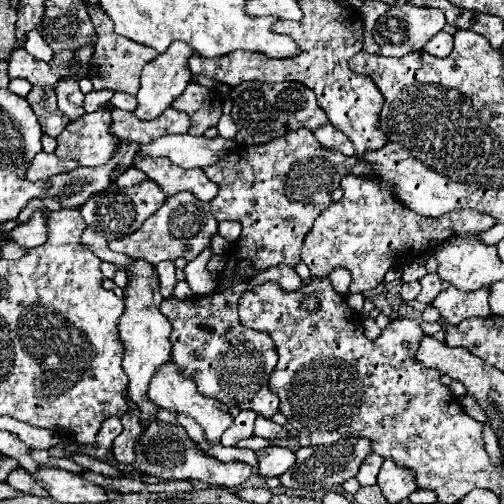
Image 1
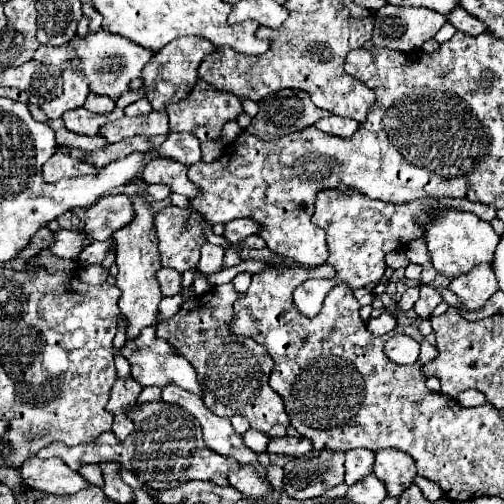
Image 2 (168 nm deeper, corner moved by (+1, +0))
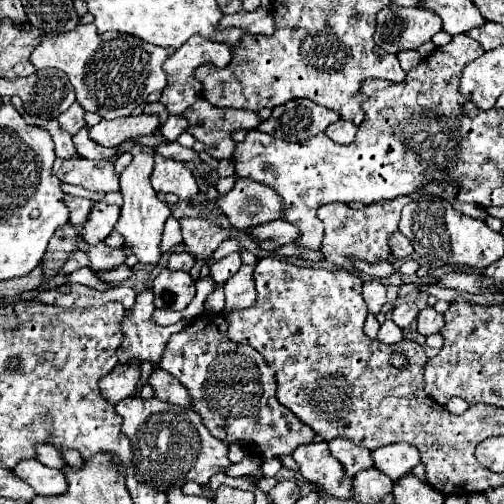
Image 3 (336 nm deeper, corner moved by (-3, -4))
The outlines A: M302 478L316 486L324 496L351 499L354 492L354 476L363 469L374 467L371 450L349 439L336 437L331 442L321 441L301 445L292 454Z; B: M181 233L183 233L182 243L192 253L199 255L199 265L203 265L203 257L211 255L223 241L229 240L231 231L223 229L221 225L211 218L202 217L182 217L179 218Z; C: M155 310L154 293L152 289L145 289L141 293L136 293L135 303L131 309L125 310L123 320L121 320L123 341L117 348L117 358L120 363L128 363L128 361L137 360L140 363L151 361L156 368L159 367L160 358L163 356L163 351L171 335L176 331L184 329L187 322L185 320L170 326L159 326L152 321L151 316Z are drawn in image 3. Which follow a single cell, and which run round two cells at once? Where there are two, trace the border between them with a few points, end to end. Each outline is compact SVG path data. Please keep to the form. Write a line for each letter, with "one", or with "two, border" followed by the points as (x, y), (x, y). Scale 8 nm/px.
A: two, border (327, 442), (328, 451), (341, 463), (345, 471), (353, 477)
B: one
C: one

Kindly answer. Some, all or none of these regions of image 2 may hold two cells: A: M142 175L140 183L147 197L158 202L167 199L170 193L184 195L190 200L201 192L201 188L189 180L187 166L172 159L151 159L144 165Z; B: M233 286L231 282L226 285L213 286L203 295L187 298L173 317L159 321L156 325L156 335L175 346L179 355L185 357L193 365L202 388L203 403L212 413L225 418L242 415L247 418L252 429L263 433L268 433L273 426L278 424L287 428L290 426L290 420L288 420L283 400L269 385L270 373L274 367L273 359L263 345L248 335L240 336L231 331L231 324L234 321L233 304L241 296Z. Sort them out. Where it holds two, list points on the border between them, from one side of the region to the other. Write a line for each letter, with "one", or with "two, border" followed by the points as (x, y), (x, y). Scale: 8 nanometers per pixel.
A: two, border (141, 180), (163, 183), (172, 192)
B: one

